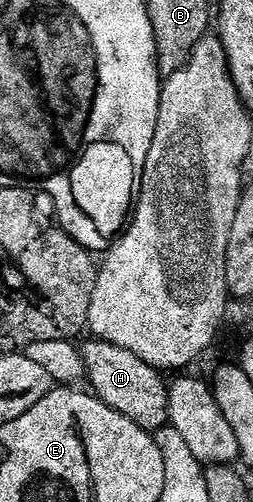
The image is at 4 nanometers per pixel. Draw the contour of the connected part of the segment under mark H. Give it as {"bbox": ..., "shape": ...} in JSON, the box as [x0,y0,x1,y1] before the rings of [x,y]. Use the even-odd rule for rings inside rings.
{"bbox":[82,338,169,432],"shape":[[[92,338],[91,343],[82,344],[83,360],[87,370],[85,379],[96,399],[100,399],[109,409],[117,409],[129,421],[141,425],[149,432],[160,431],[169,423],[169,386],[168,380],[156,369],[150,367],[137,353],[109,345],[105,341]]]}

